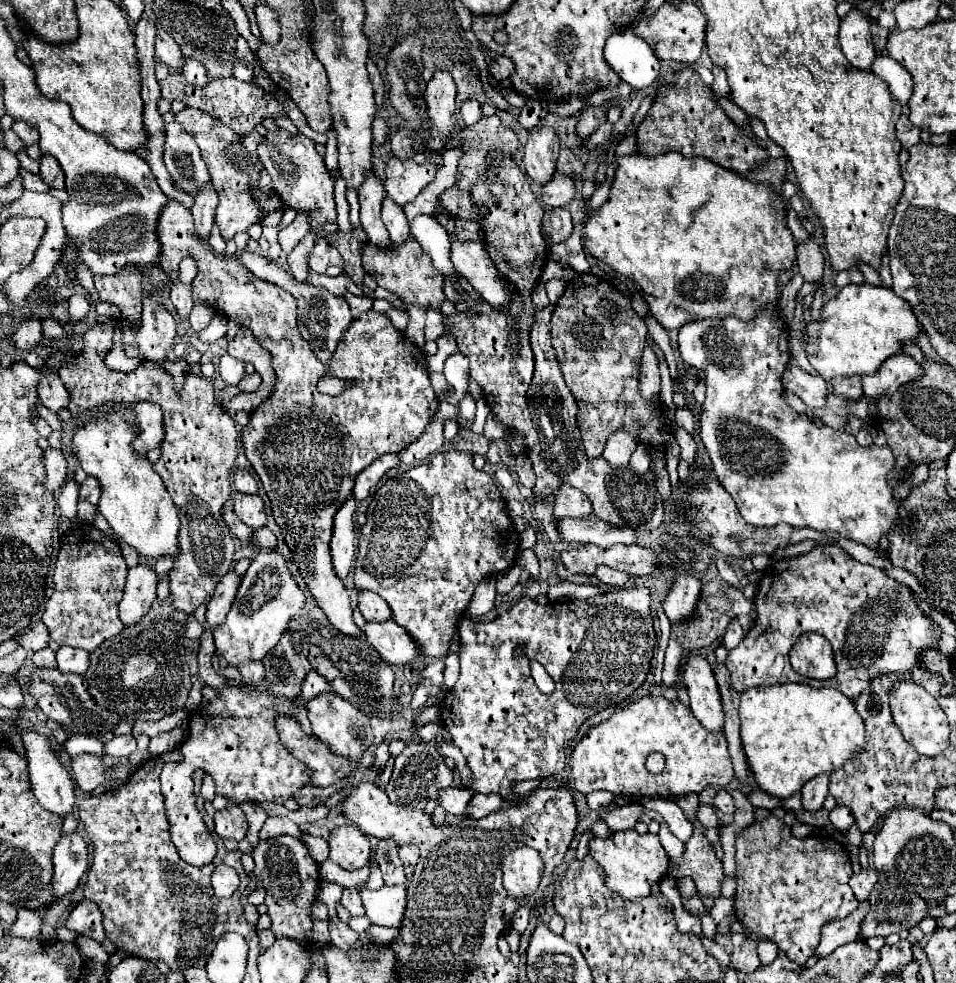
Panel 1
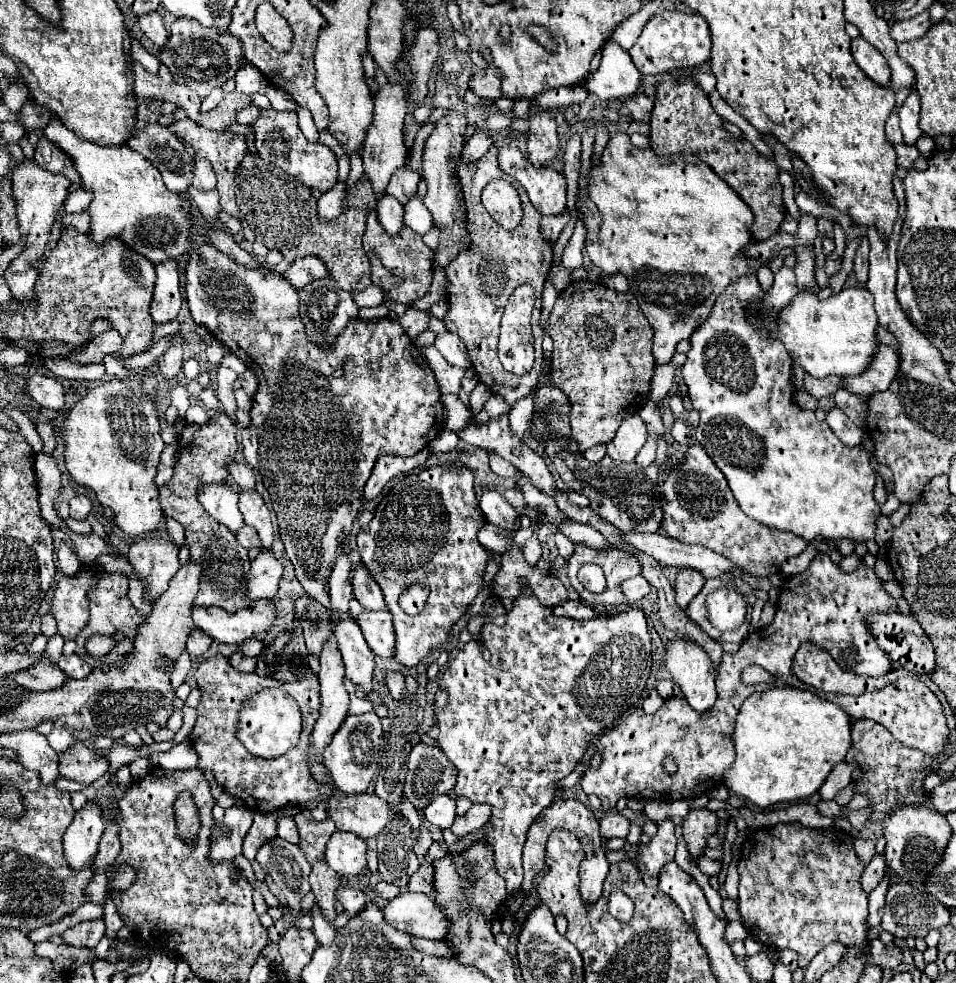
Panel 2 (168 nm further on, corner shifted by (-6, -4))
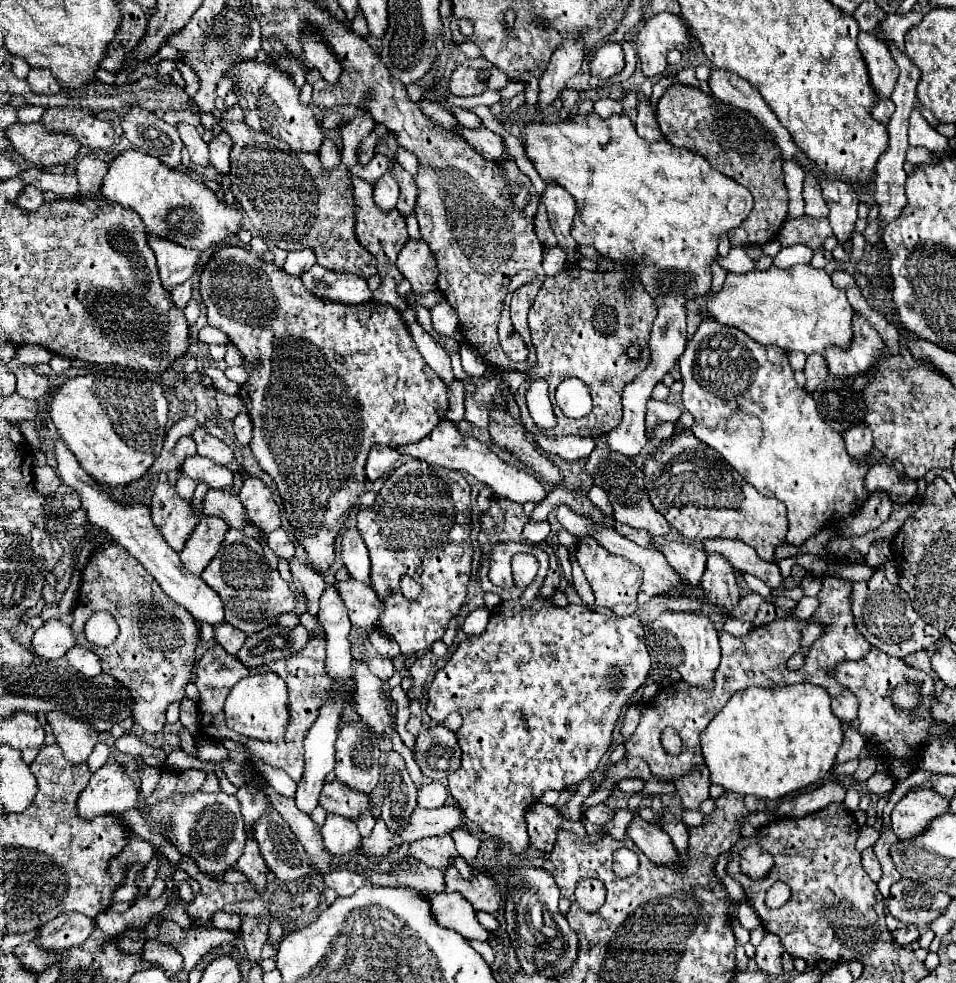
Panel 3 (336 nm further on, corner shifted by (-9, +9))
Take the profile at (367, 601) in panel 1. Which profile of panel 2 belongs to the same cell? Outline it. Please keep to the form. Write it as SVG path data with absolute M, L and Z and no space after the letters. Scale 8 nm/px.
M357 564L351 572L351 584L353 584L353 594L359 600L359 604L367 610L383 610L385 600L379 584L371 578L369 570L363 564Z

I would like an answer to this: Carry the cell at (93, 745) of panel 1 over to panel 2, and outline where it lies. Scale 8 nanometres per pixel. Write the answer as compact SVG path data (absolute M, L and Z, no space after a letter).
M137 758L131 766L128 766L134 779L142 779L152 770L152 765L147 758Z

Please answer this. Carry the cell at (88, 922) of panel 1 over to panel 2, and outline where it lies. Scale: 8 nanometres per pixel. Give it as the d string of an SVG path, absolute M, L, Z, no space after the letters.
M87 920L87 922L79 922L77 926L65 930L61 938L63 938L63 944L85 948L85 946L97 946L103 934L105 934L103 920Z

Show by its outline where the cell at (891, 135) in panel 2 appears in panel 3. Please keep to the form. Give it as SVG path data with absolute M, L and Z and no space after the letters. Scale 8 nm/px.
M882 99L880 103L876 103L876 107L872 109L872 115L880 121L880 123L888 123L888 119L892 117L892 113L894 113L894 103L890 101L890 99Z

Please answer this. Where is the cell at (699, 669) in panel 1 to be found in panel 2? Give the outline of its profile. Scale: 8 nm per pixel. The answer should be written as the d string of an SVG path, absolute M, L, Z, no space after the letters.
M675 638L675 640L667 642L667 646L665 646L663 654L661 654L661 660L663 660L663 668L671 674L673 682L679 684L679 688L683 690L687 702L697 712L705 712L705 710L709 710L715 704L715 700L717 700L717 692L715 692L715 668L711 666L711 658L707 656L707 652L699 644Z

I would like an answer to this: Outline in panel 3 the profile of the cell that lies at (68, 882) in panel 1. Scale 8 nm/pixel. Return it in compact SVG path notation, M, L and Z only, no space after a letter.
M108 763L104 765L102 769L98 769L90 783L86 785L86 789L80 793L78 801L76 801L76 811L78 811L78 817L88 821L88 819L94 819L102 813L120 813L120 811L126 811L126 809L134 809L138 807L138 791L136 791L136 785L132 783L132 779L124 773L124 769L118 765L118 763Z

